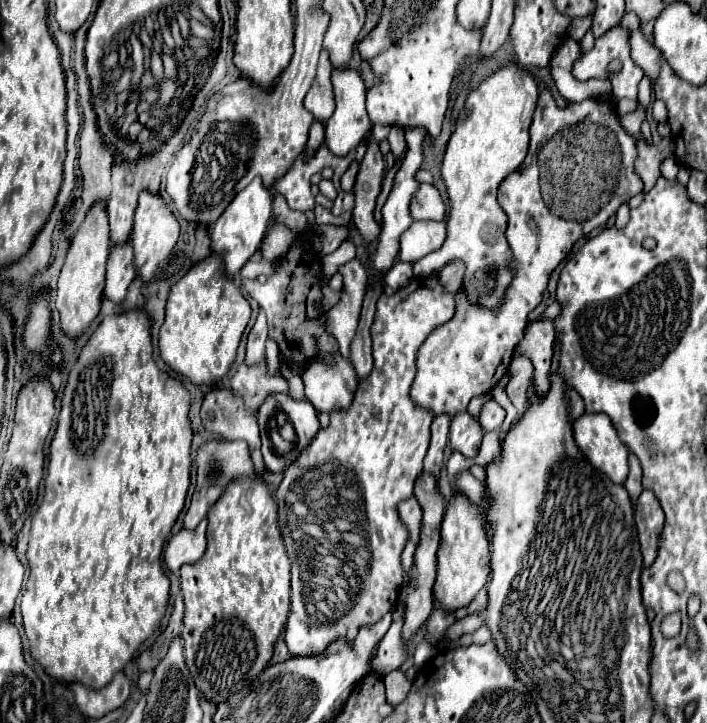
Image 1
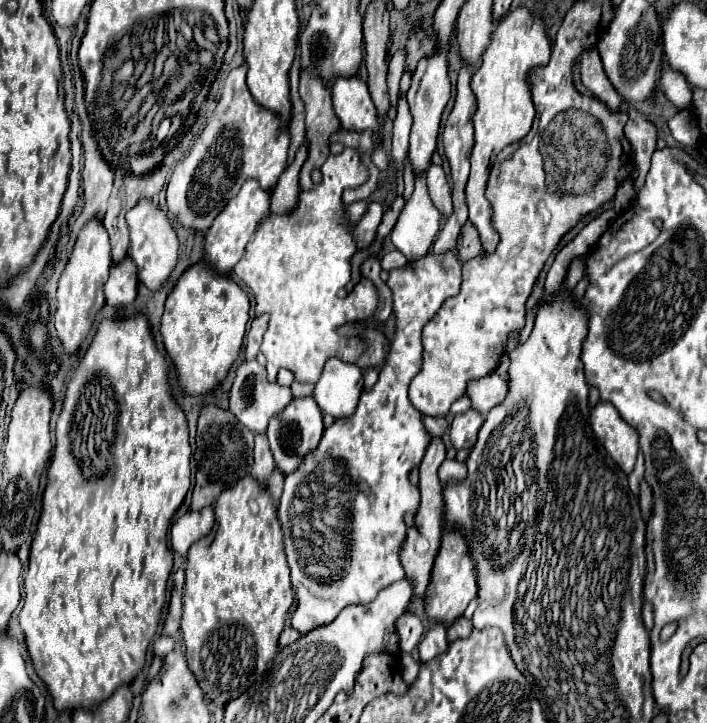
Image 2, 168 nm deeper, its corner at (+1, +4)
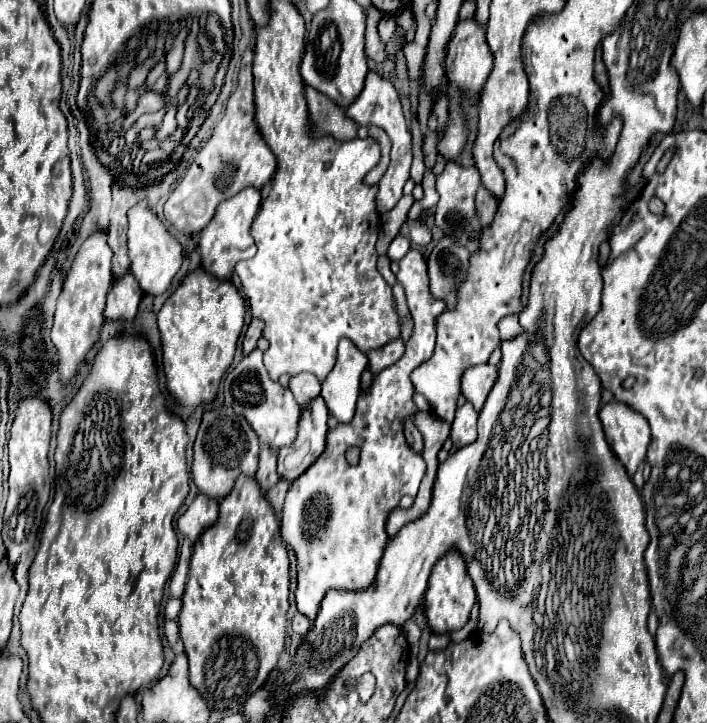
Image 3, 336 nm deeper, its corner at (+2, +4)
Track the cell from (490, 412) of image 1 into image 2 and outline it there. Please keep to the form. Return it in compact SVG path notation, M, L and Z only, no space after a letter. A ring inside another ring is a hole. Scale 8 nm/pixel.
M497 373L473 379L467 385L467 395L473 403L473 409L477 409L481 415L487 415L491 407L495 407L497 403L501 403L501 399L505 399L507 381Z

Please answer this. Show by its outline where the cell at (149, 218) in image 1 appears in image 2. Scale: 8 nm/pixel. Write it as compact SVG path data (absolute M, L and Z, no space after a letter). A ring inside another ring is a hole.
M141 199L133 209L127 211L127 225L131 231L129 257L137 265L139 281L151 291L159 291L165 279L171 275L171 271L177 265L177 257L179 257L177 233L173 225L169 223L167 215L157 205L153 205L149 199Z

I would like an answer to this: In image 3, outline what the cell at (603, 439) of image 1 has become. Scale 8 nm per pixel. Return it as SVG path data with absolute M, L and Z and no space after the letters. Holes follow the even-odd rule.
M618 401L606 403L598 415L608 445L632 477L638 465L646 459L646 447L650 443L648 421Z

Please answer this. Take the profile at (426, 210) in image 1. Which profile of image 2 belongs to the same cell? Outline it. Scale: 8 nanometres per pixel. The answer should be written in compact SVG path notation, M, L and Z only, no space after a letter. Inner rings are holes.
M431 163L427 169L427 187L431 201L439 209L439 213L447 219L453 213L453 199L451 199L451 187L447 181L447 175L441 165Z

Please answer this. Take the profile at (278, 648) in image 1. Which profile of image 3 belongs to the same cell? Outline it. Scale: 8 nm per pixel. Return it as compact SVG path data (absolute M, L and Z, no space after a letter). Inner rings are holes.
M296 613L296 615L294 615L294 619L292 619L290 629L292 629L292 633L294 633L294 635L304 635L304 633L310 629L310 621L308 621L306 617L302 617L300 613Z

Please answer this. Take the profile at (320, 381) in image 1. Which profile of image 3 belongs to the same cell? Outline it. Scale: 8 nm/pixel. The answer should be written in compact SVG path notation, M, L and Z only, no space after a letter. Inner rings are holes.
M342 339L338 345L336 365L322 382L320 393L330 415L334 415L340 423L350 423L354 417L354 407L360 393L360 375L366 365L366 355L348 339Z

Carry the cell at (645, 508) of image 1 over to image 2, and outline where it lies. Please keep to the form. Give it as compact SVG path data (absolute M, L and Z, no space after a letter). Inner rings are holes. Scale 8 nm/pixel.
M643 481L643 483L641 483L641 493L639 493L639 503L641 503L641 513L643 513L643 517L649 517L649 515L651 515L651 499L653 499L651 487Z

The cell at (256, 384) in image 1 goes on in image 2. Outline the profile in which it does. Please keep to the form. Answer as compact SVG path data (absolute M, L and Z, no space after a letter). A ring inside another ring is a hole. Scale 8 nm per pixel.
M253 359L253 361L245 361L237 367L235 381L233 381L233 387L229 391L229 409L253 433L265 433L271 417L279 415L291 399L293 399L291 389L281 387L279 383L269 383L267 375L265 375L265 367L259 365L257 359Z

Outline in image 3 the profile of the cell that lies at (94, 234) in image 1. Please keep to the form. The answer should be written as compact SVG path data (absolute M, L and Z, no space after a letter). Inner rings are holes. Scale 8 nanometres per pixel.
M98 231L96 235L90 235L82 247L78 249L72 267L64 279L62 293L58 297L54 325L52 325L52 343L58 349L60 357L60 381L66 385L78 371L78 365L84 361L86 353L92 349L92 345L100 337L100 327L104 323L104 303L106 293L112 285L114 273L112 273L112 251L106 243L106 231Z

